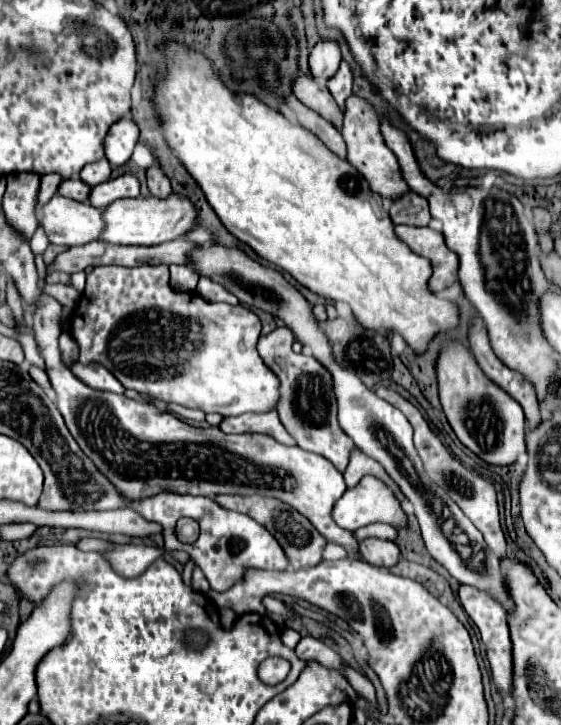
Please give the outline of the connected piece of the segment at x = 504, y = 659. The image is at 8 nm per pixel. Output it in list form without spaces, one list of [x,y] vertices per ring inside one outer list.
[[[469,585],[459,587],[459,601],[461,601],[463,609],[467,611],[467,615],[471,617],[471,621],[481,631],[481,639],[485,643],[485,653],[487,653],[487,659],[489,659],[489,667],[491,667],[491,675],[493,675],[493,681],[497,685],[497,691],[501,695],[511,697],[511,677],[513,677],[513,657],[511,657],[511,653],[513,653],[513,649],[511,649],[507,615],[503,613],[501,605],[497,605],[487,593],[481,593],[481,591],[477,591]]]

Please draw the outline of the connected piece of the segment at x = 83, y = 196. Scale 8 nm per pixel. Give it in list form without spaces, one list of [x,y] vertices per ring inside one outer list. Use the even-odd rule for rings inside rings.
[[[71,177],[71,179],[65,179],[57,191],[59,195],[63,197],[71,197],[75,201],[89,201],[89,195],[91,195],[91,187],[87,187],[87,183],[83,183],[79,177]]]

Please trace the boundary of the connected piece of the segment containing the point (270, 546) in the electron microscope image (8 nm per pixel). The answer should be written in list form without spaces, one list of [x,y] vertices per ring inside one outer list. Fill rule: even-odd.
[[[159,493],[157,497],[145,499],[141,503],[129,503],[127,507],[139,511],[147,521],[155,521],[163,527],[163,539],[165,539],[165,551],[187,551],[189,557],[203,569],[207,581],[211,583],[211,589],[215,591],[227,591],[235,583],[243,579],[243,573],[251,569],[265,569],[265,571],[285,571],[289,567],[289,561],[281,549],[281,545],[275,541],[275,537],[261,527],[251,517],[227,511],[219,507],[209,497],[191,497],[191,495],[175,495],[175,493]],[[179,517],[193,517],[201,525],[201,535],[193,545],[185,545],[175,537],[175,523]]]

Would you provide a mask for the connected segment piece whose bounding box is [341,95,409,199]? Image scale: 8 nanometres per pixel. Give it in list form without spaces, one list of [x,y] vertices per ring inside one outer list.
[[[351,95],[347,99],[345,121],[343,121],[341,133],[343,133],[343,139],[347,143],[347,161],[369,181],[369,185],[375,193],[379,193],[383,199],[395,199],[405,189],[409,191],[407,183],[401,177],[395,155],[391,153],[391,149],[383,141],[383,135],[381,135],[381,129],[379,129],[379,119],[365,99],[359,99],[355,95]]]

